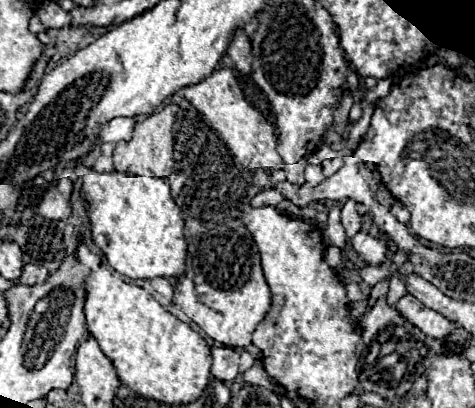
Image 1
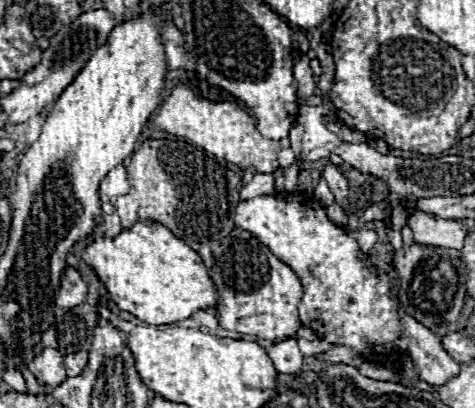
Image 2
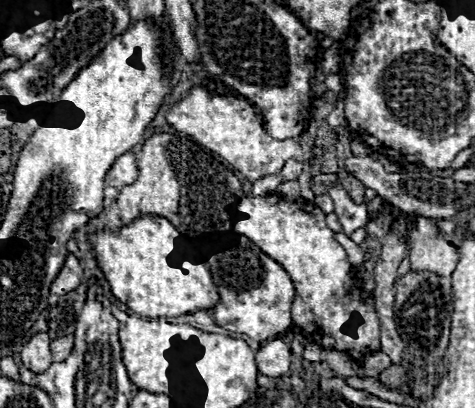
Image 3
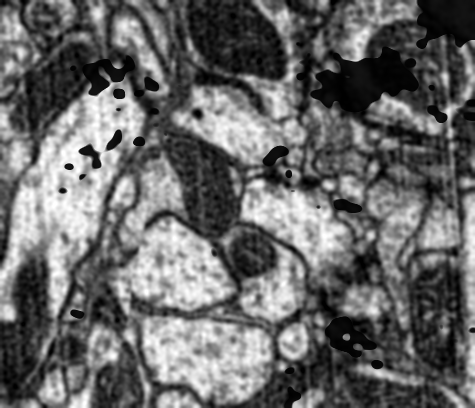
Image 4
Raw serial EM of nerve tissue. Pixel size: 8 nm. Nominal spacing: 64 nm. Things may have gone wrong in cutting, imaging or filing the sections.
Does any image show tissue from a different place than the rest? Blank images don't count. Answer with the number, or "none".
none

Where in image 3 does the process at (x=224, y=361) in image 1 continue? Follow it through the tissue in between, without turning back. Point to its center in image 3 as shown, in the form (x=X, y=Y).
(x=273, y=360)

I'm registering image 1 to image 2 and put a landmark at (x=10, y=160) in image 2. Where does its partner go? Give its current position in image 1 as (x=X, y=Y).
(x=40, y=64)

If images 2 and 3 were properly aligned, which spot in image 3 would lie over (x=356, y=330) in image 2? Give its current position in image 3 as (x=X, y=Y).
(x=343, y=341)

